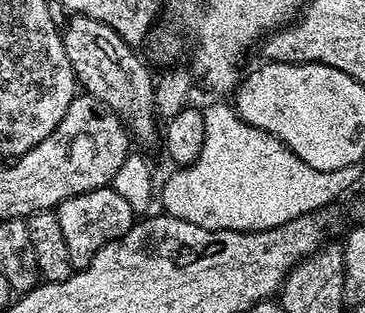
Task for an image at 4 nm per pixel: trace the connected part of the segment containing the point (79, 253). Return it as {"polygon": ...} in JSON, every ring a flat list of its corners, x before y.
{"polygon":[[113,187,94,189,65,199,57,206,57,212,65,243,69,246,72,270,84,269,93,255,97,255,97,251,105,247,105,243,113,243,121,235,125,235,125,231,129,231,137,220,137,214,129,207,129,203,125,203,125,199,121,199,121,195,117,195]]}

